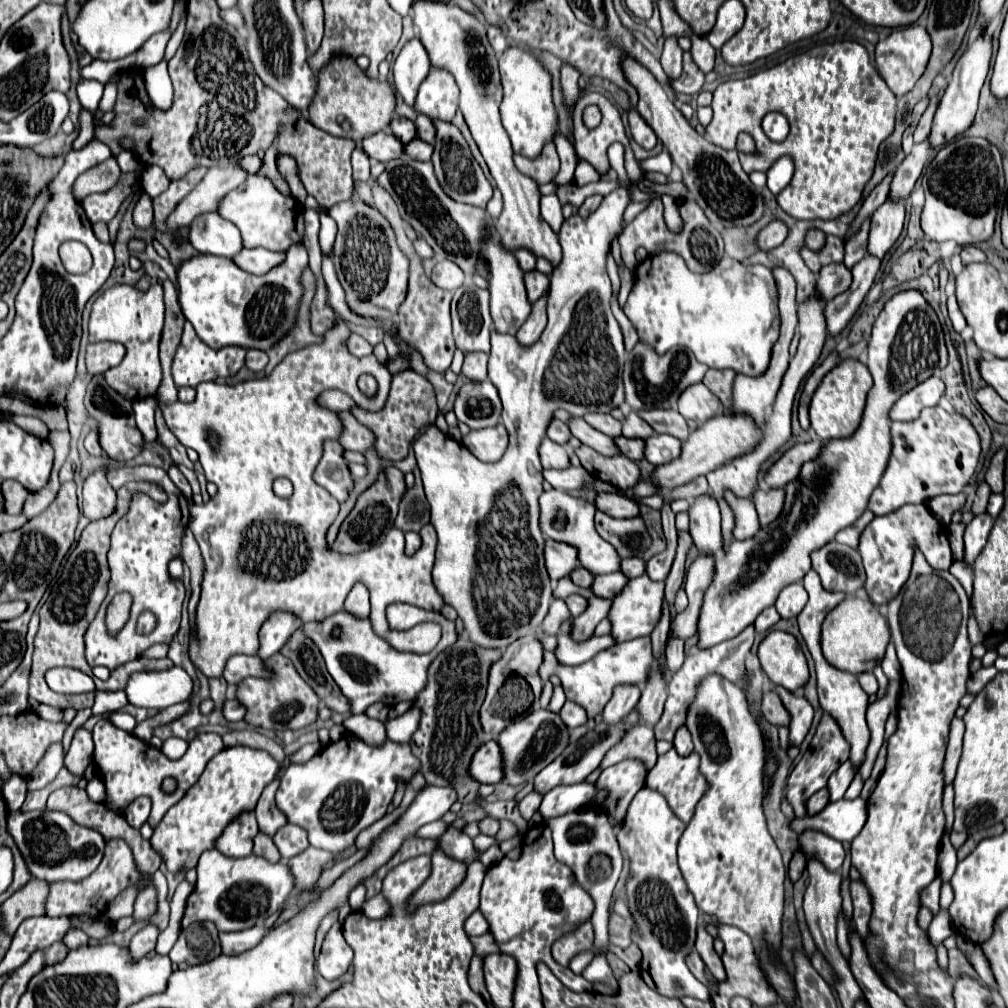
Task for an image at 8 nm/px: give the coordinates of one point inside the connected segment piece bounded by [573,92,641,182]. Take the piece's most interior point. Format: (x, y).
(592, 145)

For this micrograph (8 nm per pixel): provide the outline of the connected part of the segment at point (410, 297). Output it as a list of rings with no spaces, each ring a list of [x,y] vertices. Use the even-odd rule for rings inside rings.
[[[371,182],[371,188],[373,188],[375,208],[387,218],[387,222],[391,224],[391,228],[393,228],[393,232],[397,236],[399,250],[409,258],[409,292],[407,292],[407,298],[401,304],[399,314],[397,314],[397,322],[399,322],[397,334],[401,336],[401,340],[409,348],[417,350],[423,356],[423,362],[425,362],[425,366],[429,370],[433,370],[433,372],[445,372],[451,366],[451,360],[453,360],[453,354],[455,354],[453,334],[451,334],[451,316],[449,316],[449,302],[451,302],[451,296],[453,294],[451,292],[445,292],[441,288],[435,288],[433,282],[425,276],[423,262],[417,256],[417,252],[413,250],[411,240],[405,236],[403,220],[399,218],[397,206],[393,204],[393,198],[389,194],[381,192],[381,188],[377,188],[375,182]]]

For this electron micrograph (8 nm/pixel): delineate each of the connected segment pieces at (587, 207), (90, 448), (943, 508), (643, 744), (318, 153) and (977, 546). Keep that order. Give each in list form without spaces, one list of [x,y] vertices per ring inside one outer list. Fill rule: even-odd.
[[[594,194],[588,197],[583,204],[578,208],[578,214],[585,218],[589,216],[591,212],[596,210],[603,200],[603,196],[599,196],[599,194]]]
[[[93,428],[87,438],[85,438],[85,450],[91,454],[91,456],[101,456],[101,446],[99,446],[99,440],[97,440],[97,430]]]
[[[959,492],[959,494],[939,494],[939,496],[933,496],[929,508],[931,512],[937,516],[937,520],[941,520],[943,524],[951,524],[953,522],[961,522],[961,510],[965,504],[965,492]],[[957,510],[957,512],[953,512]],[[951,512],[953,512],[953,518],[951,518]]]
[[[639,724],[639,726],[631,728],[625,734],[625,738],[605,754],[605,758],[601,762],[601,770],[609,768],[621,760],[641,760],[647,770],[651,770],[655,766],[657,752],[655,752],[655,736],[653,736],[651,726]]]
[[[305,116],[305,164],[297,164],[299,180],[305,180],[305,188],[323,210],[329,210],[333,204],[349,200],[353,194],[351,188],[351,152],[355,142],[349,138],[329,136],[327,132],[315,130]]]
[[[983,512],[983,514],[977,514],[967,530],[965,530],[965,560],[969,564],[973,564],[973,560],[979,556],[979,552],[983,550],[985,542],[987,542],[987,536],[993,528],[993,518],[989,516],[989,512]]]

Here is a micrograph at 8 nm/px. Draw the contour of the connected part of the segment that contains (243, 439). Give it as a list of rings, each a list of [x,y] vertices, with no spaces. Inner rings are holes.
[[[337,316],[335,324],[325,332],[325,340],[321,344],[311,344],[297,352],[287,354],[283,362],[275,366],[271,376],[255,378],[239,384],[201,382],[197,386],[195,400],[189,404],[179,400],[177,404],[163,404],[155,396],[157,406],[161,408],[169,430],[177,436],[177,440],[185,448],[193,448],[199,454],[199,462],[205,470],[205,478],[219,488],[217,494],[211,496],[207,504],[191,508],[191,522],[189,522],[189,530],[193,532],[201,548],[201,554],[205,558],[205,584],[201,590],[201,600],[197,604],[197,638],[191,638],[189,656],[195,662],[195,666],[209,678],[221,678],[227,658],[231,658],[237,650],[257,652],[259,648],[257,632],[261,628],[261,622],[269,618],[269,612],[287,610],[301,616],[301,620],[323,620],[325,616],[331,616],[333,612],[343,608],[343,600],[347,598],[353,584],[359,580],[365,582],[371,592],[371,622],[373,622],[373,630],[379,636],[387,638],[389,644],[397,650],[417,652],[417,654],[433,650],[433,648],[411,646],[411,640],[395,638],[395,632],[389,632],[387,628],[385,608],[391,602],[407,602],[407,604],[417,604],[425,610],[435,610],[435,612],[441,610],[443,598],[437,592],[431,578],[431,570],[435,562],[435,546],[437,546],[435,528],[431,524],[423,526],[423,544],[413,556],[405,556],[403,552],[405,540],[401,532],[397,532],[397,528],[389,530],[387,540],[383,544],[357,556],[341,556],[333,552],[325,542],[325,532],[339,512],[339,502],[333,496],[329,496],[325,488],[317,486],[311,476],[315,466],[321,460],[323,440],[325,438],[337,440],[341,434],[341,428],[339,428],[337,412],[317,406],[315,400],[323,390],[337,388],[349,394],[355,400],[357,408],[379,412],[387,402],[389,384],[391,384],[389,370],[375,356],[355,358],[347,352],[345,338],[349,334],[351,332],[345,320]],[[361,374],[371,374],[377,380],[379,384],[377,396],[367,398],[359,392],[357,378]],[[209,430],[217,432],[219,436],[217,448],[209,446],[209,442],[205,440]],[[279,476],[289,478],[295,488],[293,496],[287,500],[275,496],[275,492],[271,490],[273,480]]]

